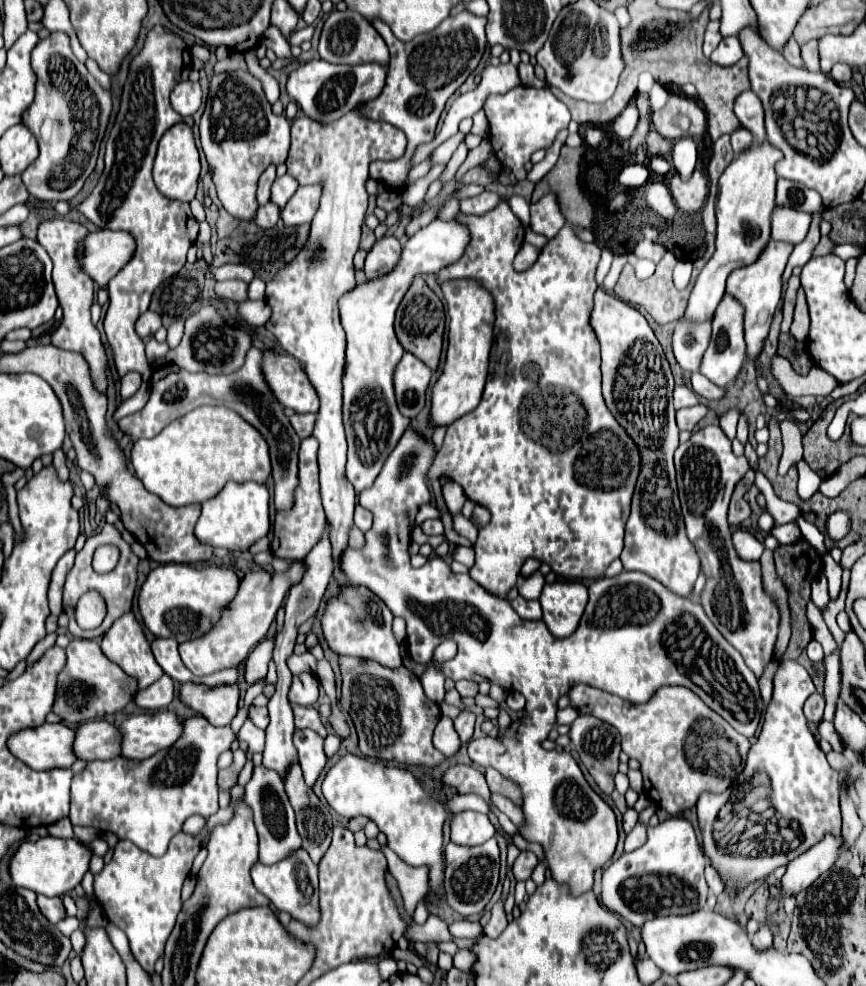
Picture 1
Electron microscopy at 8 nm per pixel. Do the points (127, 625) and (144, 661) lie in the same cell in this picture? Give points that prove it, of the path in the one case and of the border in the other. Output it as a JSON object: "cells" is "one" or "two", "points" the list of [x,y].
{"cells":"one","points":[[140,654]]}

